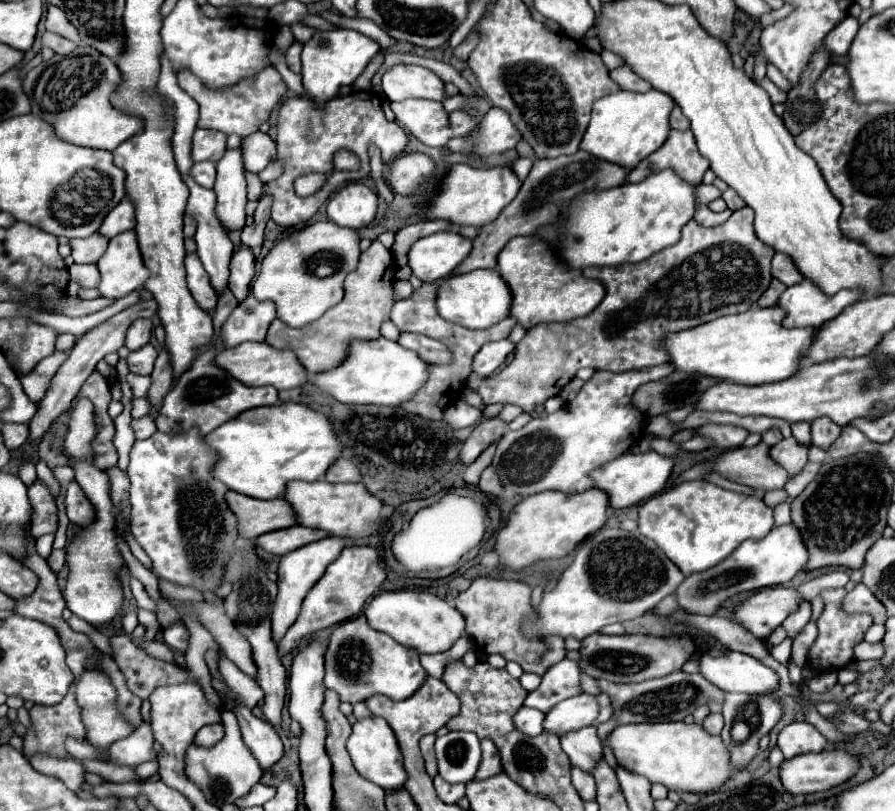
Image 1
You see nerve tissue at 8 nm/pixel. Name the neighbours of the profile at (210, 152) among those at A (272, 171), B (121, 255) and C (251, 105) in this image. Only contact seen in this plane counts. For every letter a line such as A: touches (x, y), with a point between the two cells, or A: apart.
A: apart
B: apart
C: touches (212, 129)

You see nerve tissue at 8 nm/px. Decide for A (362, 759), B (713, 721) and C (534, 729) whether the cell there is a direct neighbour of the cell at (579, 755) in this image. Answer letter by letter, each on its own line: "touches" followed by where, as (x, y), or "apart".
A: apart
B: apart
C: apart

